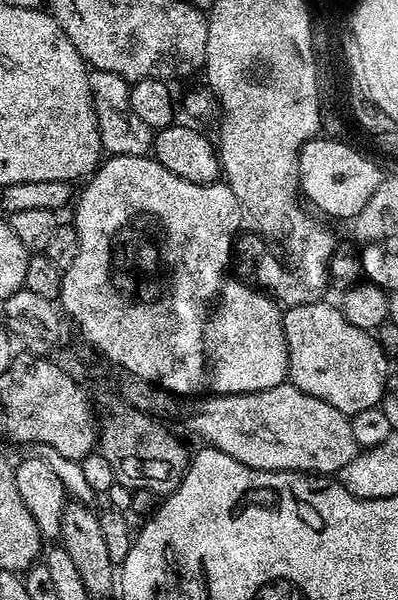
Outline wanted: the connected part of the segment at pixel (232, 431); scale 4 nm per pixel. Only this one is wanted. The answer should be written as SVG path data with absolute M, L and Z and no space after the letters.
M284 384L282 386L274 386L268 390L261 392L249 392L248 394L211 394L210 396L199 396L187 406L187 426L193 430L197 437L204 438L208 447L225 452L229 456L233 456L233 460L237 460L241 464L245 464L254 470L294 470L296 472L306 472L316 476L335 476L338 475L341 468L345 468L345 464L349 464L349 460L353 460L361 452L357 440L353 438L353 428L348 415L342 414L337 408L333 408L333 404L325 404L325 400L317 400L313 396L309 396L305 392L298 390L293 384Z

